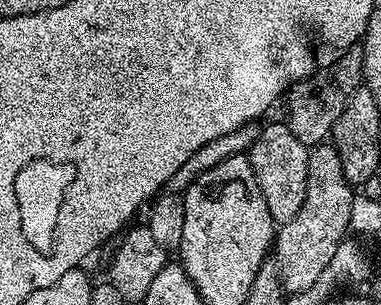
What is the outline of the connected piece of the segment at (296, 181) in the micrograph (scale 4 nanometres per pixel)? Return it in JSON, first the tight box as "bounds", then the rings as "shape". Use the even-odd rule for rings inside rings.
{"bounds":[248,121,308,224],"shape":[[[284,121],[273,122],[256,133],[248,153],[254,176],[261,187],[262,197],[269,209],[271,220],[280,224],[289,221],[301,208],[308,182],[308,145],[292,134]]]}

